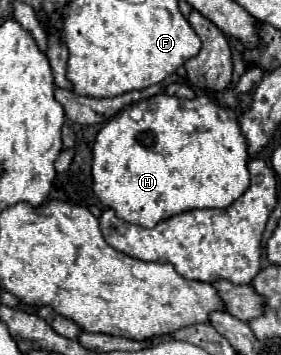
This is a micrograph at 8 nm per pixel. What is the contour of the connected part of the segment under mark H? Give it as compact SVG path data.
M157 94L151 96L147 100L141 100L133 106L123 108L121 112L117 112L109 122L105 122L105 126L101 128L101 132L97 134L97 140L93 145L93 192L97 194L97 198L101 200L103 206L113 208L115 214L131 224L139 224L145 228L153 228L155 224L159 224L161 220L167 220L175 214L187 212L187 210L195 210L195 208L227 208L231 206L247 188L249 188L249 170L247 170L247 144L245 138L239 130L235 112L231 108L225 108L221 104L217 104L215 100L207 98L207 96L197 96L193 100L183 100L183 98L175 98L175 96L167 96L167 94Z

